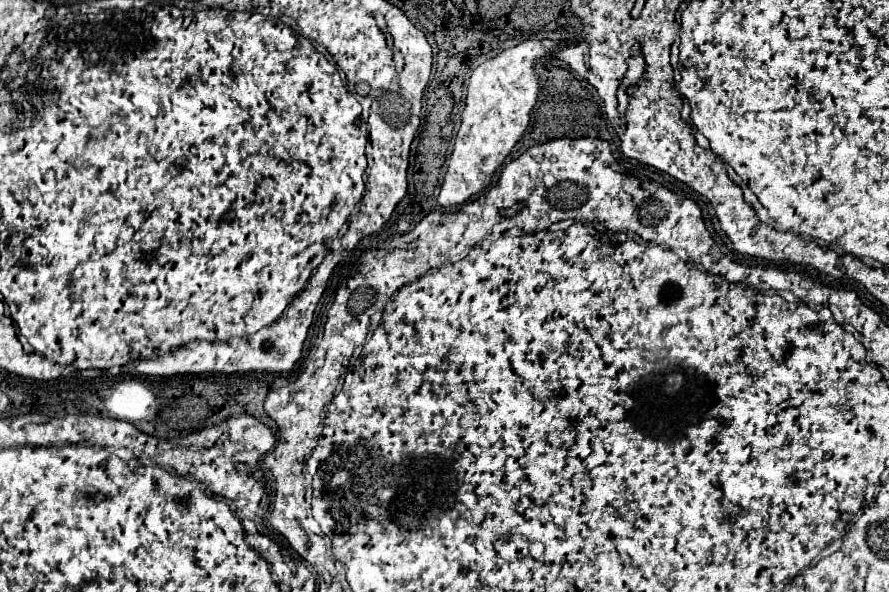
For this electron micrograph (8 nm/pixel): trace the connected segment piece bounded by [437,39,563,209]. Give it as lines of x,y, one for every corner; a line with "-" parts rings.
527,39
517,47
505,49
505,53
485,61
473,71
467,87
467,105
461,113
461,127
455,139
449,169
437,197
441,209
459,207
471,197
483,193
485,187
491,187
493,175
505,163
515,143
523,137
531,119
531,109
539,99
541,85
533,66
540,57
557,47
563,47
563,41

